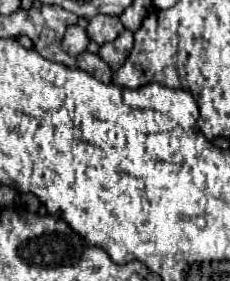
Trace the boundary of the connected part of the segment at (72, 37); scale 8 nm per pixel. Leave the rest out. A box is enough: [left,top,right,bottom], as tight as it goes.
[62,26,88,56]

